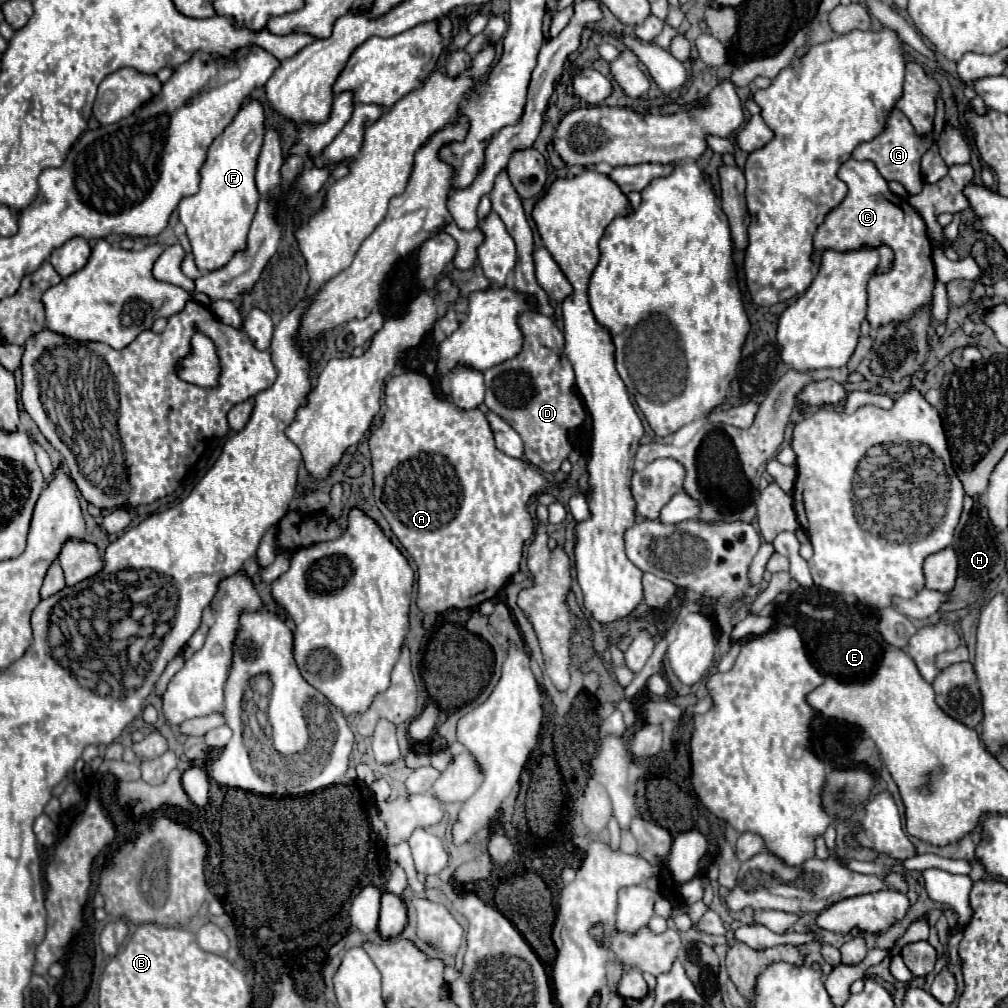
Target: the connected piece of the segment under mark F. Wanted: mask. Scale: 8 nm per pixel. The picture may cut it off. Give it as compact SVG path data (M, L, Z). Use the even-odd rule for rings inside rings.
M252 100L242 106L232 124L212 142L206 162L200 170L200 190L184 198L178 206L180 222L192 246L198 270L218 270L226 266L234 254L246 248L246 234L258 206L258 190L254 172L264 138L264 110L260 102Z

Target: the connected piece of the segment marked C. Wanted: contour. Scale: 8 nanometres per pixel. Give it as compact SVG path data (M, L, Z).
M850 158L842 164L838 176L848 184L848 194L836 208L826 214L824 222L818 226L814 236L812 262L820 264L820 256L826 250L848 252L860 248L880 248L882 244L890 246L894 252L890 270L874 274L868 282L866 320L872 328L878 328L880 324L888 322L906 320L932 300L932 288L936 282L932 264L932 244L926 234L924 218L906 200L892 194L888 182L880 176L872 160L858 162Z

